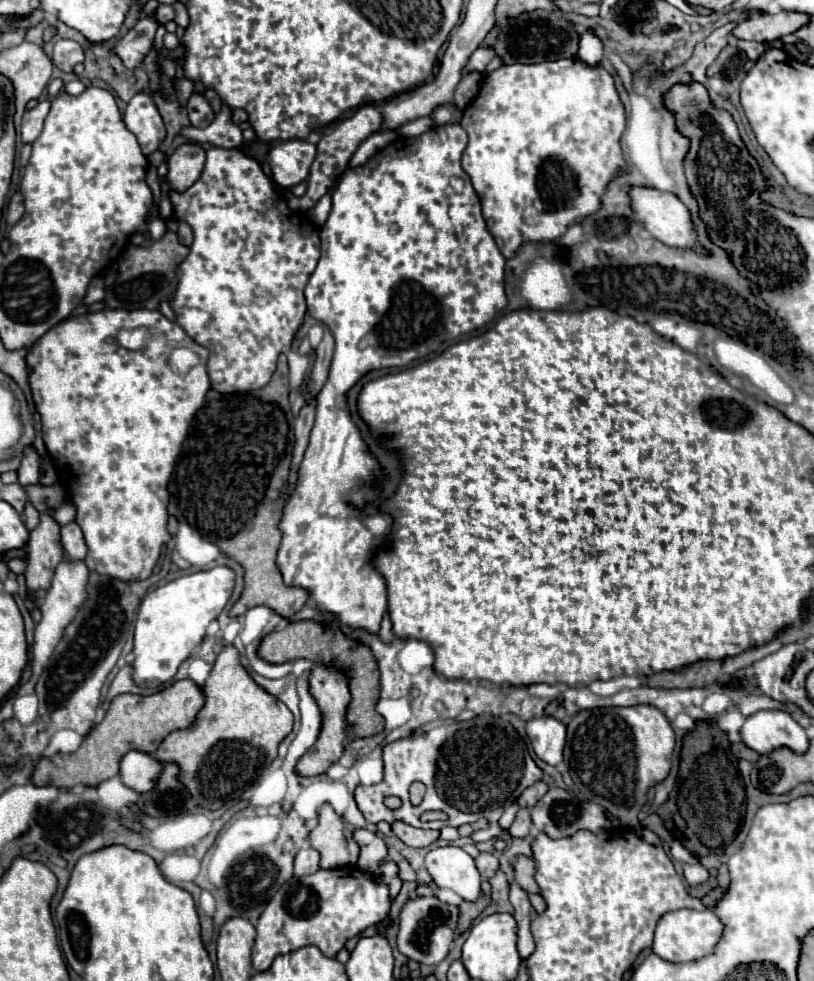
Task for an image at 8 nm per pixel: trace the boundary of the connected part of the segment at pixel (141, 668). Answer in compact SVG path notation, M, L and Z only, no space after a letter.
M215 567L211 571L183 575L147 593L139 607L133 635L133 681L137 685L167 683L175 677L177 667L203 641L207 625L227 605L233 593L233 577L229 567Z

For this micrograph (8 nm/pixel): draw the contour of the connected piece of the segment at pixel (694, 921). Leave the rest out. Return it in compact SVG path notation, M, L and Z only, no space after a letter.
M677 909L667 911L661 915L657 929L655 929L655 941L653 951L665 961L681 963L681 961L697 961L713 951L713 945L717 945L721 937L721 921L711 909L705 911L693 911L693 909Z

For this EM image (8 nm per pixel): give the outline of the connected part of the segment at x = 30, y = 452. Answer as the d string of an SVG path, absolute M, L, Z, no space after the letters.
M25 445L23 449L23 459L19 465L19 483L29 485L39 481L39 453L33 445Z

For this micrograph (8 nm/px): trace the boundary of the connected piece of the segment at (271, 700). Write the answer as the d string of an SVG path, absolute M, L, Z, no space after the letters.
M227 645L217 655L211 675L201 689L205 695L205 705L197 713L197 719L187 729L169 733L155 751L155 759L161 763L177 763L177 779L183 781L189 795L197 799L201 807L215 811L233 801L239 801L241 795L255 783L255 779L269 767L269 763L277 757L277 745L293 729L293 715L277 697L269 695L247 675L247 671L239 665L239 653L233 645Z

